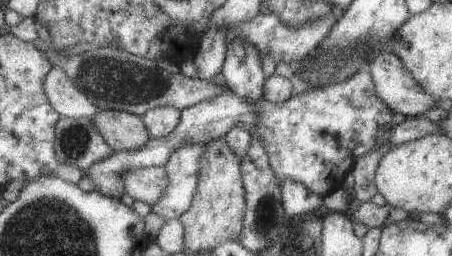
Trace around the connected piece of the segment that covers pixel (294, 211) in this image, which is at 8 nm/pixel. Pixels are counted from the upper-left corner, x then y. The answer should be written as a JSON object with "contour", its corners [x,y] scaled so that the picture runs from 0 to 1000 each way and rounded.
{"contour":[[[628,695],[617,711],[624,750],[622,789],[639,855],[688,828],[688,820],[701,820],[715,797],[712,781],[719,766],[695,754],[670,715],[642,695]]]}

